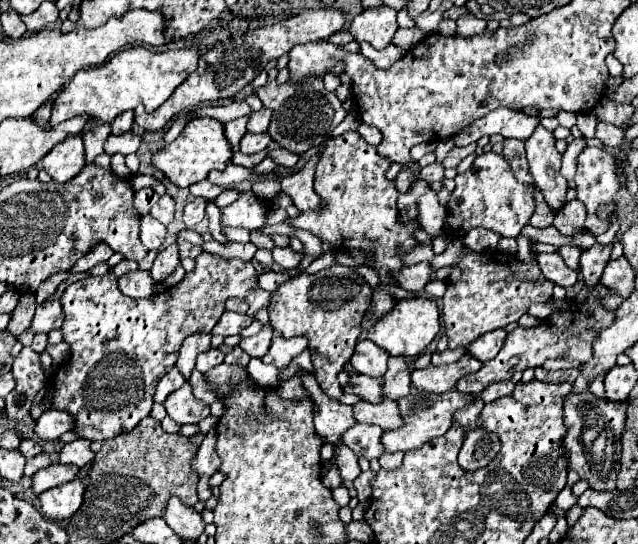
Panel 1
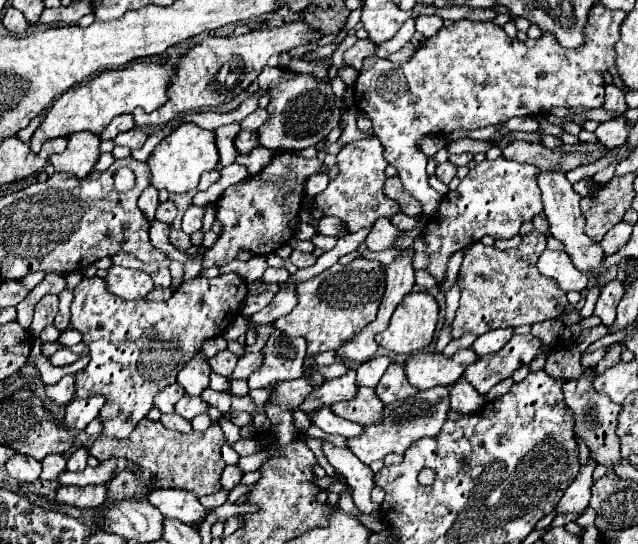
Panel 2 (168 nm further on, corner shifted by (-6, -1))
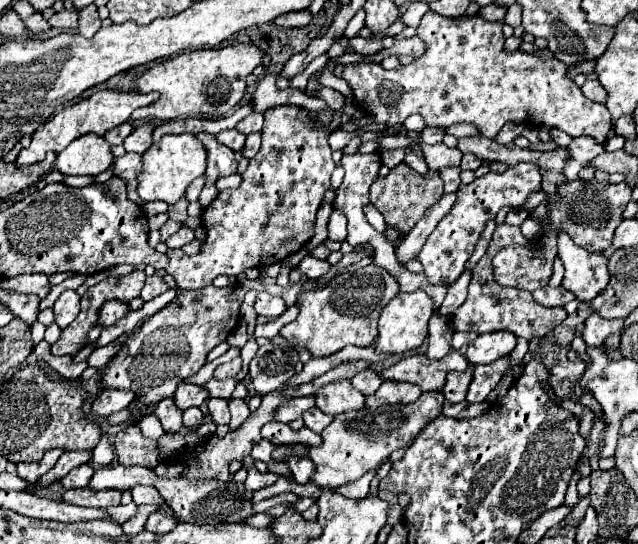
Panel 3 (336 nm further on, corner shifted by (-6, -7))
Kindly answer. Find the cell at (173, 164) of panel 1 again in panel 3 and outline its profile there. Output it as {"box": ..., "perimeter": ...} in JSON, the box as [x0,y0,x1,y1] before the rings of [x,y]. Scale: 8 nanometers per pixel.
{"box":[136,133,206,203],"perimeter":[[[190,133],[164,135],[142,155],[142,171],[136,177],[138,195],[142,197],[142,201],[176,203],[180,197],[184,197],[186,187],[192,183],[192,179],[204,175],[204,171],[206,171],[206,151],[204,145],[194,139],[194,135]]]}

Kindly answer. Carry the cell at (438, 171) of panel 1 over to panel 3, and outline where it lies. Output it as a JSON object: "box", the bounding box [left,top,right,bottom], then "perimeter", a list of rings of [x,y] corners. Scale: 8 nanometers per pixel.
{"box":[440,167,460,193],"perimeter":[[[448,167],[448,169],[442,169],[440,171],[440,177],[444,181],[444,193],[452,193],[452,191],[458,191],[460,187],[460,167]]]}

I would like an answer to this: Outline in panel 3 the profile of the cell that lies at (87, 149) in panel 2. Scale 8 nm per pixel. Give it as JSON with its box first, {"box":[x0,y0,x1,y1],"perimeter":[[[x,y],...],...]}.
{"box":[56,135,112,175],"perimeter":[[[82,135],[74,139],[58,157],[56,165],[64,175],[98,175],[112,165],[112,151],[104,137]]]}

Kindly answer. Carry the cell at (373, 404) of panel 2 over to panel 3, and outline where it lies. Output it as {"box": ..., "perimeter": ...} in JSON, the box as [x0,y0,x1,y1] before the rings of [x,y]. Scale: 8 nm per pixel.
{"box":[314,379,366,417],"perimeter":[[[342,379],[342,381],[328,383],[322,389],[318,389],[314,393],[314,399],[316,399],[316,407],[320,411],[336,417],[344,411],[364,407],[366,397],[360,395],[360,391],[356,391],[348,379]]]}

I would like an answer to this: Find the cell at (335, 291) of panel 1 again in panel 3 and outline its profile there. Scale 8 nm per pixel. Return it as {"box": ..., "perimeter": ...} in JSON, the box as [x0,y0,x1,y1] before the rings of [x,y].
{"box":[280,265,398,357],"perimeter":[[[374,265],[362,267],[354,273],[336,277],[328,287],[318,291],[302,291],[298,295],[300,313],[296,321],[280,329],[280,335],[296,345],[306,347],[312,357],[328,357],[346,345],[368,347],[376,339],[376,319],[380,311],[398,293],[396,279]]]}

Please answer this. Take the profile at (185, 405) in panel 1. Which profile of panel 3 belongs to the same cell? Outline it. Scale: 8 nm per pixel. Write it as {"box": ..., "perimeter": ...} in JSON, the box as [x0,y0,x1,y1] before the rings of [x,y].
{"box":[184,407,204,431],"perimeter":[[[192,407],[192,409],[186,409],[186,411],[184,411],[184,427],[196,431],[196,429],[202,425],[202,421],[204,421],[204,415],[202,415],[200,409]]]}

